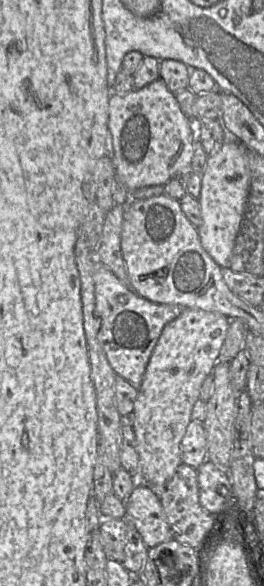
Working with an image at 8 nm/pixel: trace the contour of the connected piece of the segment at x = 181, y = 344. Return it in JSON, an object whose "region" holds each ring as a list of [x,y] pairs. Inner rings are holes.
{"region":[[[183,308],[181,314],[162,330],[148,362],[138,395],[134,403],[134,431],[139,455],[139,479],[157,491],[161,491],[182,464],[181,441],[191,422],[191,414],[205,378],[212,374],[218,362],[221,347],[226,339],[230,318],[217,312],[195,308]]]}

